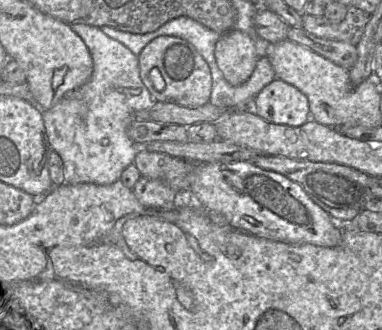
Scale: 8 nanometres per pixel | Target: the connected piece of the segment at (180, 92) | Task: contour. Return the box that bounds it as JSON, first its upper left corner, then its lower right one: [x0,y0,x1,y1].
[138,35,212,107]

